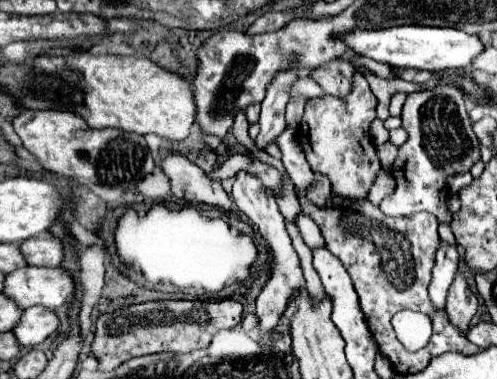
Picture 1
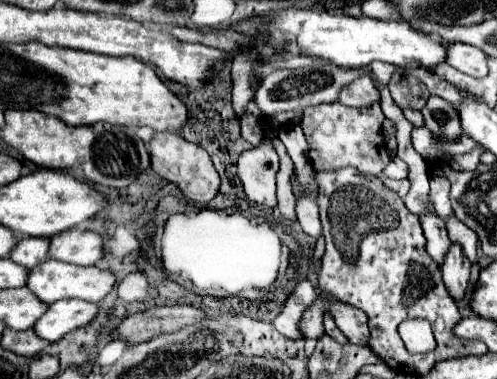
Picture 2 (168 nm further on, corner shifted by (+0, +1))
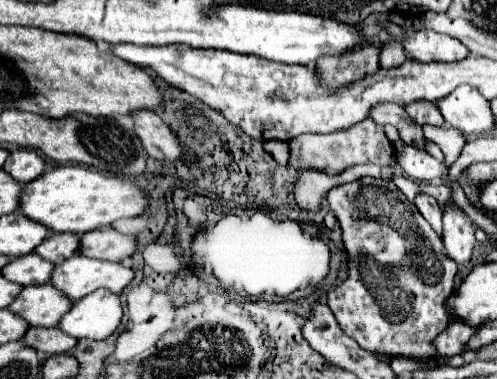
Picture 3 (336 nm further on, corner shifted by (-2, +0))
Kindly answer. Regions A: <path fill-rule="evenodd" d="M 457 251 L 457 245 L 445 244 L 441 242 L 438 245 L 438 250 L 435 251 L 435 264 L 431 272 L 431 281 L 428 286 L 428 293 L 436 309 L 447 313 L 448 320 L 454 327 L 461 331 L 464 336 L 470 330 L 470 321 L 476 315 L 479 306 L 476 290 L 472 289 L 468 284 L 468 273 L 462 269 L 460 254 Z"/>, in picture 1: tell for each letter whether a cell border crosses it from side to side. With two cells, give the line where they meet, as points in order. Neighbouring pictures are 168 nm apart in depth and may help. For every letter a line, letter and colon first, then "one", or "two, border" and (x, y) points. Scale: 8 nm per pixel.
A: two, border (461, 268), (450, 283), (445, 305), (442, 307)

